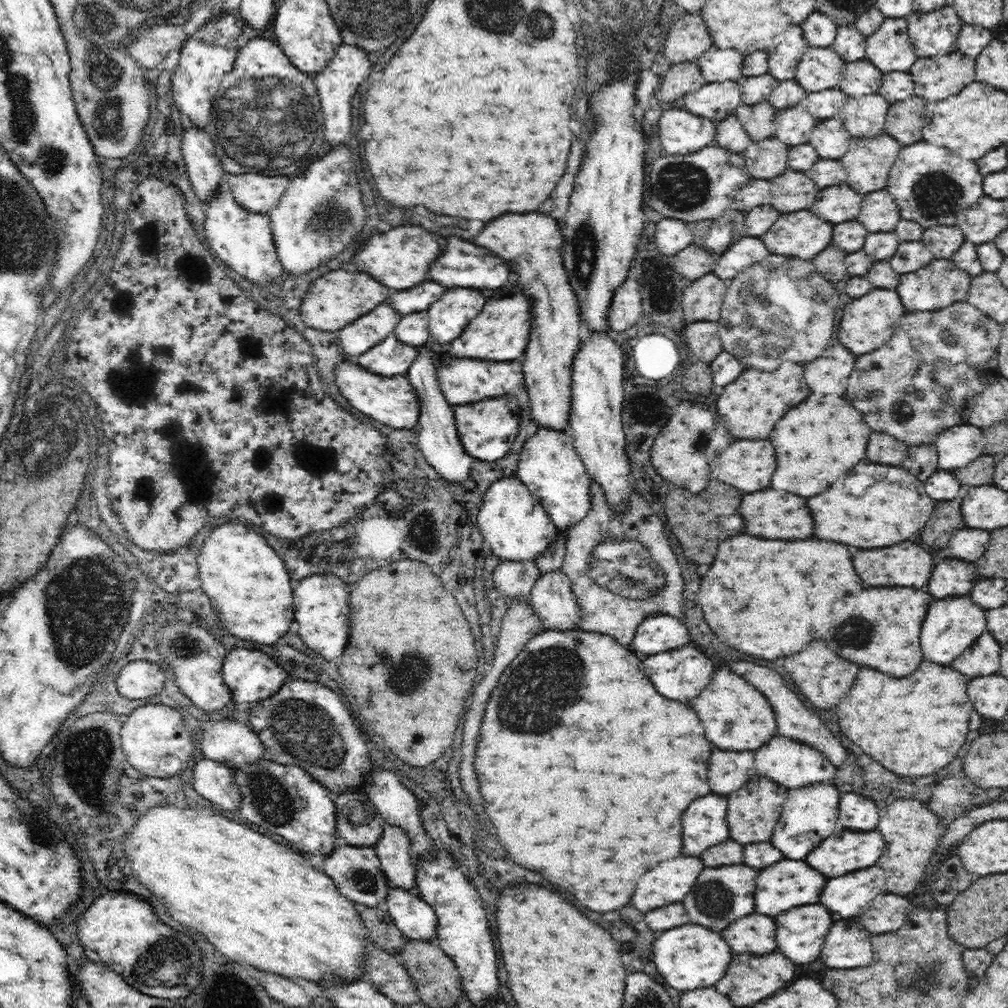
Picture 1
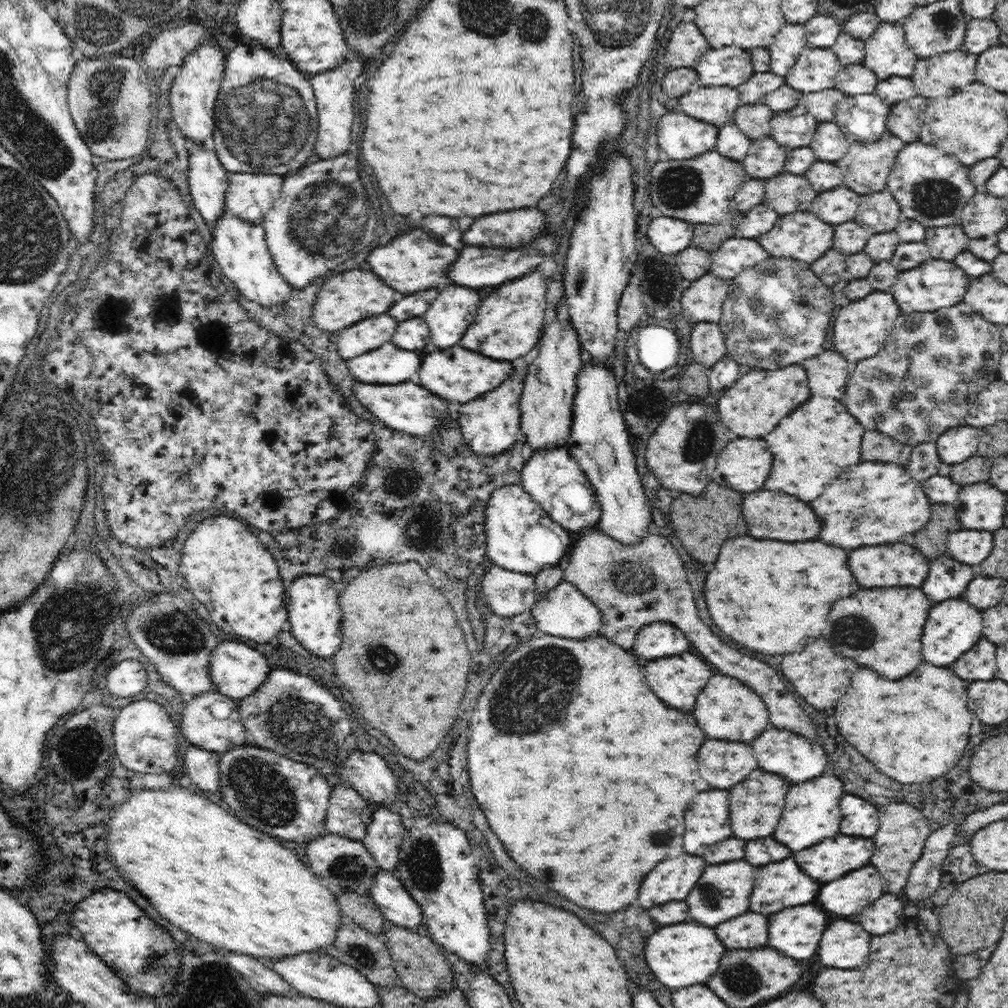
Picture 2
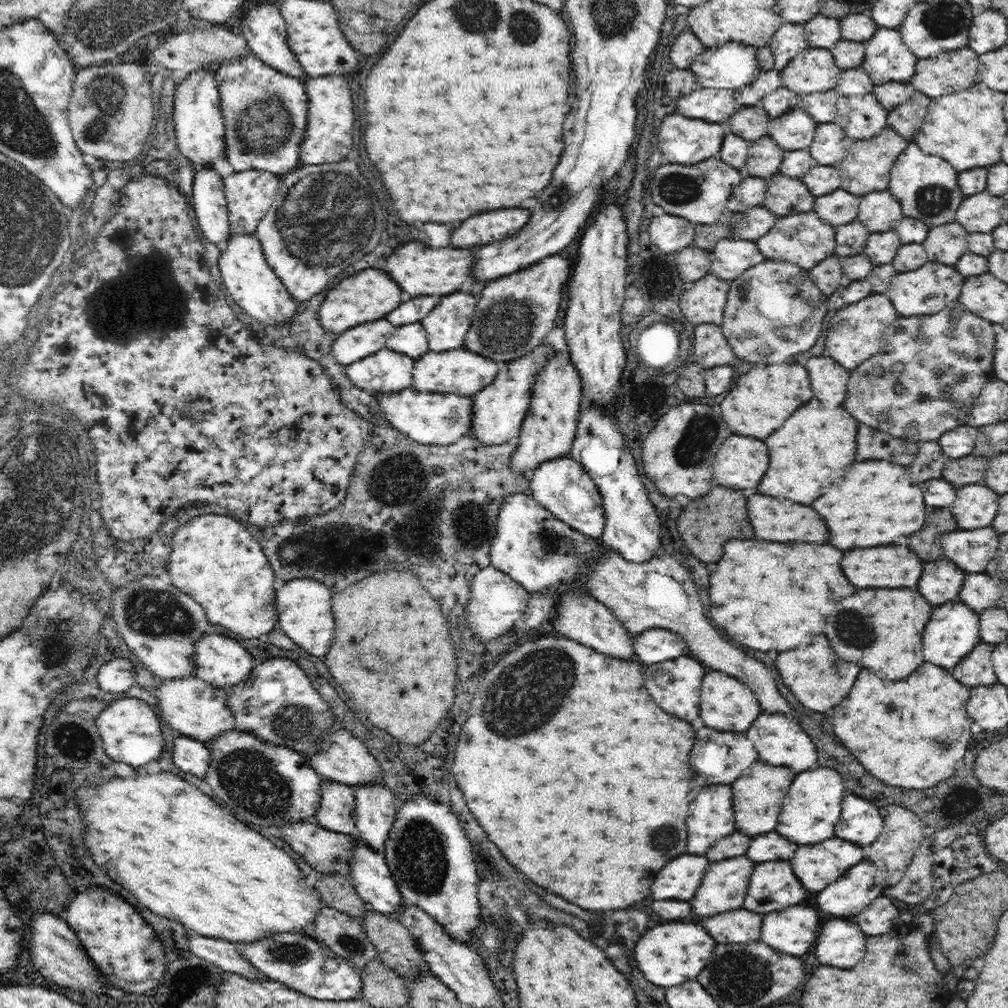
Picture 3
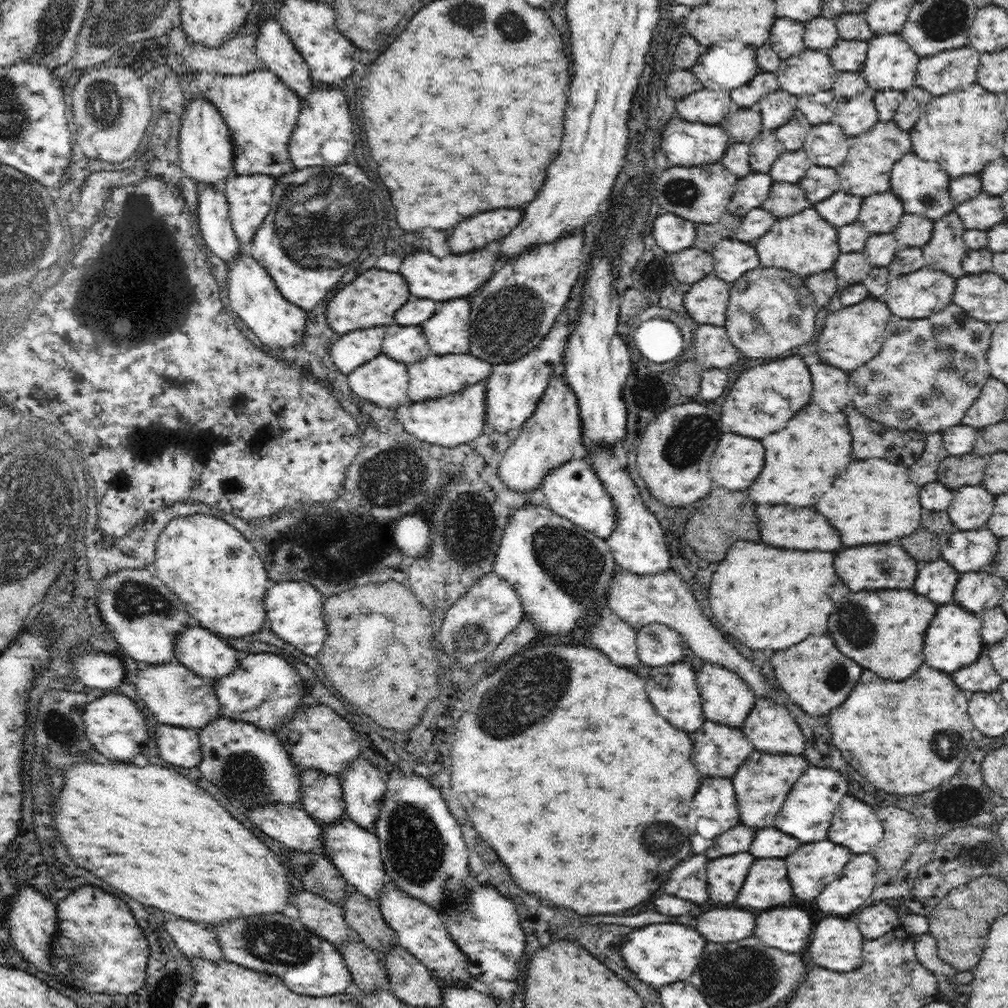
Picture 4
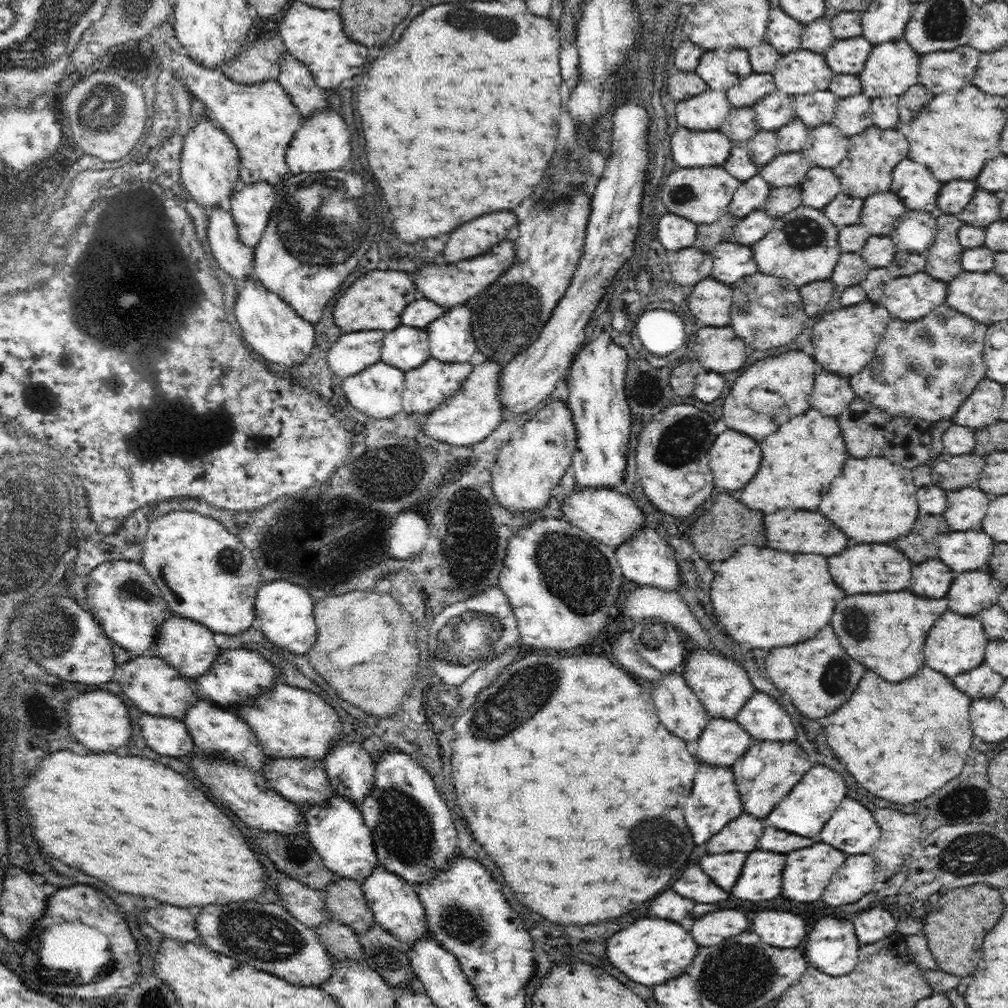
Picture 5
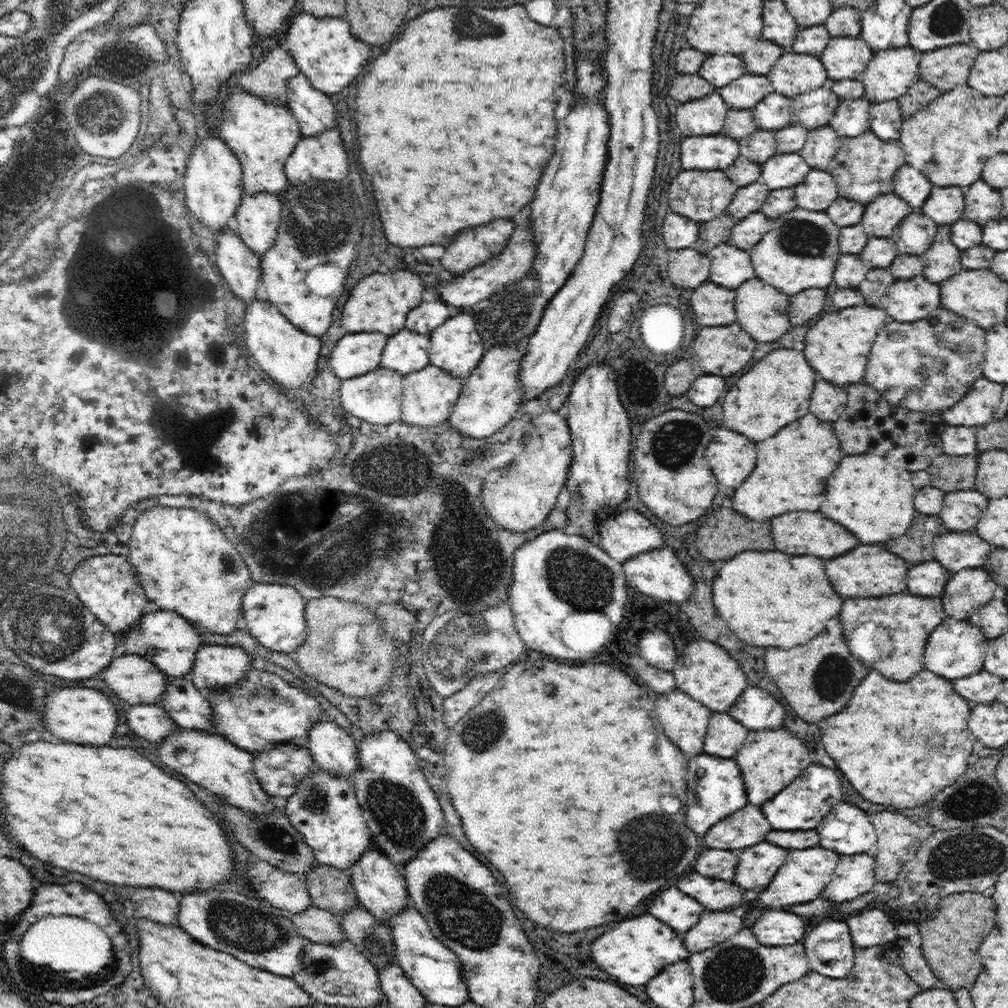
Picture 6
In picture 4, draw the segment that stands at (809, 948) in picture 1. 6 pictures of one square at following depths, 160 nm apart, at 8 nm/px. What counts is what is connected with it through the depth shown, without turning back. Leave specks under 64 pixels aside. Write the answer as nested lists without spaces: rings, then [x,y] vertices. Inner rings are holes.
[[[774,908],[758,914],[754,934],[766,946],[798,953],[810,942],[810,916],[798,908]]]

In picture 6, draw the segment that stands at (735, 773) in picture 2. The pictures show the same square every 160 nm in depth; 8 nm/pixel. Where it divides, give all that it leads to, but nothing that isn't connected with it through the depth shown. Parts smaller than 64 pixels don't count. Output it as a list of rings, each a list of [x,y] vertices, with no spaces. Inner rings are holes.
[[[729,711],[713,712],[704,737],[703,752],[707,755],[732,758],[744,746],[749,730]]]

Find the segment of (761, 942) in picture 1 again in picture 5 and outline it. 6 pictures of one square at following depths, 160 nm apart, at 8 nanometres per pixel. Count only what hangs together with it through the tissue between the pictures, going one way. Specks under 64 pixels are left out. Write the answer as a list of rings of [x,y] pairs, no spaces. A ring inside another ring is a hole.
[[[718,910],[698,918],[690,932],[700,946],[714,946],[730,936],[744,932],[746,928],[748,928],[748,918],[744,911]]]

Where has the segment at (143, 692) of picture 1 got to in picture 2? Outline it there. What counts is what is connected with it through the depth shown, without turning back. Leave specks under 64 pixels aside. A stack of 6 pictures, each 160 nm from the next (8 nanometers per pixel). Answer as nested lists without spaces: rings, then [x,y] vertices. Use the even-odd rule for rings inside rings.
[[[122,660],[116,668],[112,668],[108,674],[108,690],[120,698],[128,698],[140,694],[140,690],[146,690],[147,674],[140,664],[138,660]]]

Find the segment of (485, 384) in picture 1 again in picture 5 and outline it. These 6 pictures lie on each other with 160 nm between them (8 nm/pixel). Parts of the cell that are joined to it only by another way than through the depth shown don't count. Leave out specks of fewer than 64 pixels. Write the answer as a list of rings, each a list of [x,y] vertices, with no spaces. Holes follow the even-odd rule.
[[[430,357],[418,368],[405,371],[402,395],[403,411],[406,414],[416,416],[436,410],[444,400],[450,396],[455,396],[474,367],[469,362],[440,362],[438,359]]]

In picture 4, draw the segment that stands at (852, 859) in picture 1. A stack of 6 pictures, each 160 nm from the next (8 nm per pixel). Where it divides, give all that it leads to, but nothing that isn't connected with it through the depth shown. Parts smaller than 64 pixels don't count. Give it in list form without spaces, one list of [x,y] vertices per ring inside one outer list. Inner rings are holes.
[[[830,840],[802,844],[786,858],[794,894],[802,900],[814,900],[844,870],[850,854],[848,848]]]

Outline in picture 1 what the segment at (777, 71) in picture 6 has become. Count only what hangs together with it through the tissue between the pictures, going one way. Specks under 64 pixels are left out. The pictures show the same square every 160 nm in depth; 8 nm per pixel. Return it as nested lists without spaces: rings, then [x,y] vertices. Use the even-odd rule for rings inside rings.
[[[809,45],[800,59],[795,81],[809,94],[839,86],[846,62],[833,47]]]

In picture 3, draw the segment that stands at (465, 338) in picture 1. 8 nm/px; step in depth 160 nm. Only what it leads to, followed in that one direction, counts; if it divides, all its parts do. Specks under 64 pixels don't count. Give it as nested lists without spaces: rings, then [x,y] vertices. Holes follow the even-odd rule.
[[[562,251],[524,270],[492,280],[482,290],[464,348],[496,362],[510,362],[524,356],[542,344],[546,333],[554,328],[562,288],[570,278],[570,258]]]

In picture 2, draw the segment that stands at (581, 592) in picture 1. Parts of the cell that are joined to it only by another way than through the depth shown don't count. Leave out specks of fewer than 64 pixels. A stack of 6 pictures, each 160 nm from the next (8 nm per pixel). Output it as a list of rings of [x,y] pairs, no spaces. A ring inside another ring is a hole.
[[[598,523],[588,526],[568,554],[563,578],[575,584],[600,609],[604,621],[601,635],[614,644],[630,650],[640,628],[654,622],[668,622],[686,635],[692,650],[708,664],[754,688],[762,696],[770,712],[770,722],[776,728],[786,728],[812,741],[818,740],[818,732],[808,714],[788,692],[774,668],[724,646],[724,642],[716,638],[716,634],[712,634],[712,630],[698,618],[698,608],[682,560],[665,535],[648,532],[642,540],[626,544],[608,536]]]

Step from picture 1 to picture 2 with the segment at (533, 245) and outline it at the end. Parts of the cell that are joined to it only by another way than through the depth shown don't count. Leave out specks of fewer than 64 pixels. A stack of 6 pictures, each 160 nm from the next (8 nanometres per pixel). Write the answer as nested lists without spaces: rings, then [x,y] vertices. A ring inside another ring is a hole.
[[[536,208],[498,212],[474,220],[462,240],[468,244],[520,248],[520,242],[532,242],[544,230],[544,214]],[[552,321],[542,326],[538,340],[539,353],[529,365],[523,380],[523,392],[520,398],[521,433],[525,433],[533,452],[536,449],[565,446],[572,428],[573,402],[576,394],[576,376],[582,368],[581,344],[577,330],[567,321]]]

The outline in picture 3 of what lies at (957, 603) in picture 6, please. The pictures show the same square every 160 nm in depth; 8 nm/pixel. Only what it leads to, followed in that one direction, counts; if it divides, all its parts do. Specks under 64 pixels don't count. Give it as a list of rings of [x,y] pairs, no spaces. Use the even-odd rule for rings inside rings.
[[[986,572],[968,574],[958,599],[962,598],[964,604],[979,613],[1001,604],[1001,590],[1002,582]]]

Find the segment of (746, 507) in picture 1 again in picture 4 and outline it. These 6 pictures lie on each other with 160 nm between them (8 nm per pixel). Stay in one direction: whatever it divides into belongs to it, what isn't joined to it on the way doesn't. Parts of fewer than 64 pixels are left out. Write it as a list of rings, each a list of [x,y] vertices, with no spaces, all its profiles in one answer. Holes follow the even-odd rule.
[[[786,504],[780,506],[758,506],[756,508],[758,526],[762,534],[762,542],[778,546],[778,548],[796,548],[796,550],[822,550],[834,552],[842,546],[840,534],[828,522],[826,516],[816,512],[816,508],[790,508]]]

